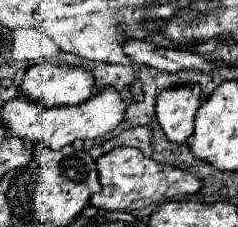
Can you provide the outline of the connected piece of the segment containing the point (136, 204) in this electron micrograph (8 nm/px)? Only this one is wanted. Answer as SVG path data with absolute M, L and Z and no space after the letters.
M116 147L110 153L102 155L96 165L100 173L102 191L90 199L90 205L106 211L144 209L152 203L164 203L180 193L198 193L202 187L202 179L198 175L182 171L174 165L148 159L134 147Z

